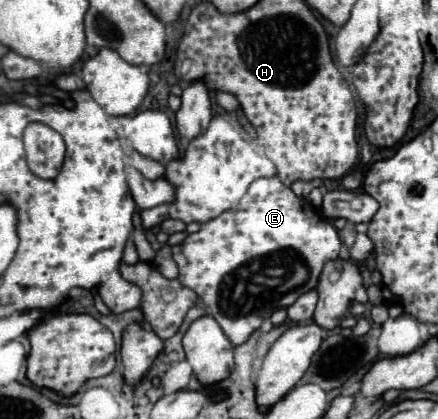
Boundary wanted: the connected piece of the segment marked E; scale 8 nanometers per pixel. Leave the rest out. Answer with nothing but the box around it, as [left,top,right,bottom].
[173,176,341,346]

